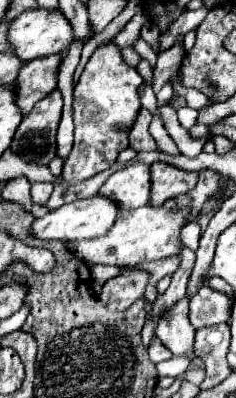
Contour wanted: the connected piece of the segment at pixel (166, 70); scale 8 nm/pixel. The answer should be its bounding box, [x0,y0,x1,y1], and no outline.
[153,44,185,92]

